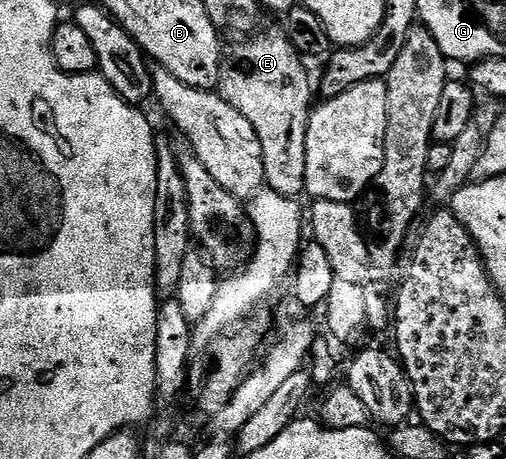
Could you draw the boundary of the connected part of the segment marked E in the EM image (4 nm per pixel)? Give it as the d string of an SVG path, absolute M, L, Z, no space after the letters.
M258 30L248 36L238 47L224 52L221 60L221 76L216 85L222 99L227 101L247 121L251 121L251 129L255 129L259 136L259 145L263 145L263 169L268 190L297 197L304 192L305 174L307 173L307 125L309 112L315 99L315 87L309 84L309 75L305 72L306 60L297 54L284 30L265 31Z

